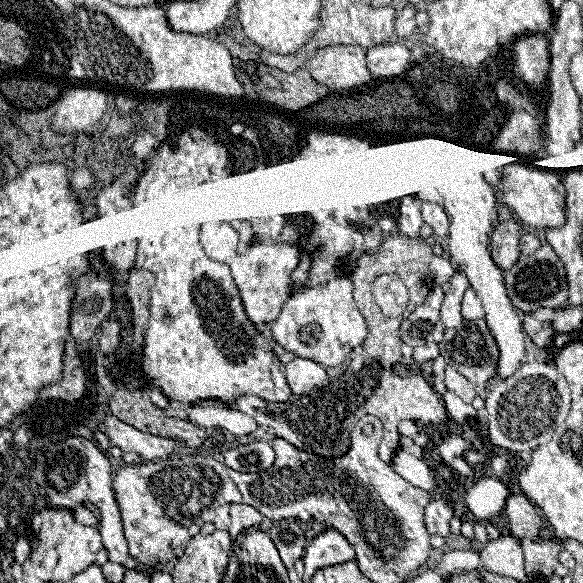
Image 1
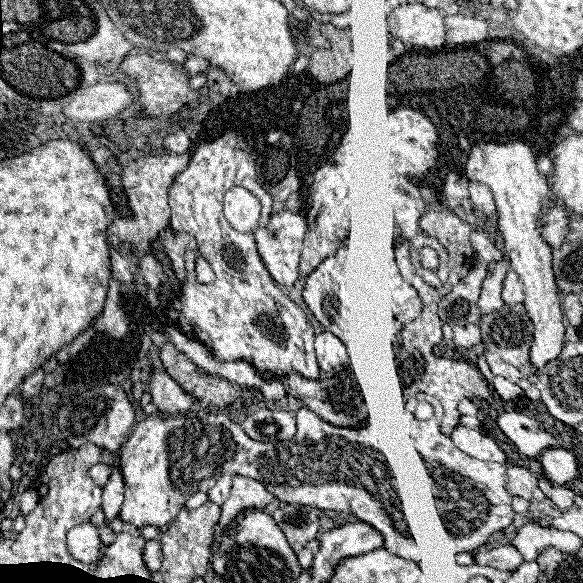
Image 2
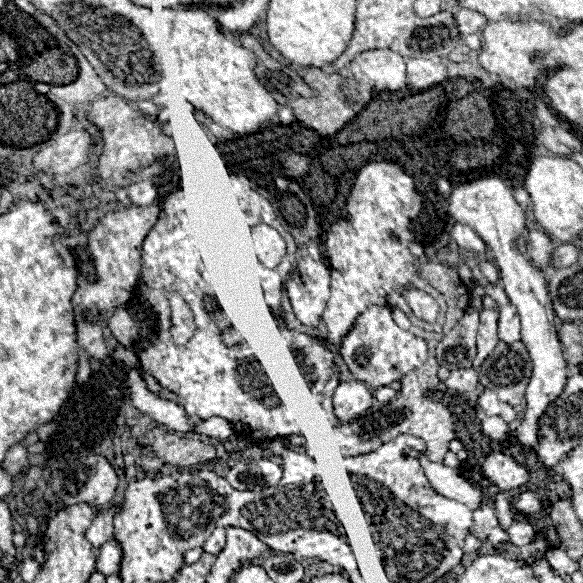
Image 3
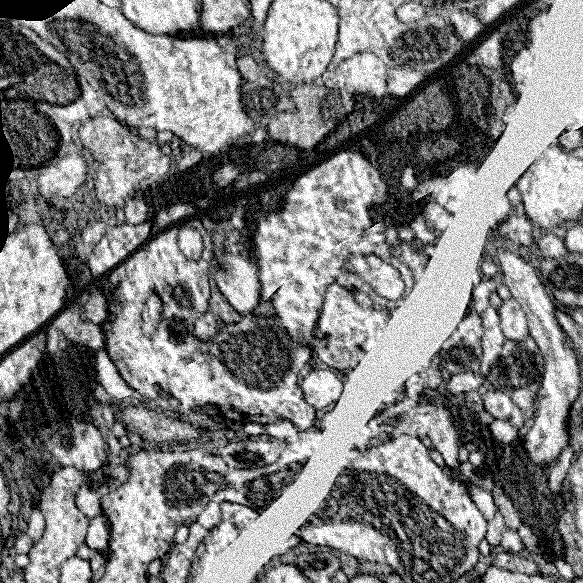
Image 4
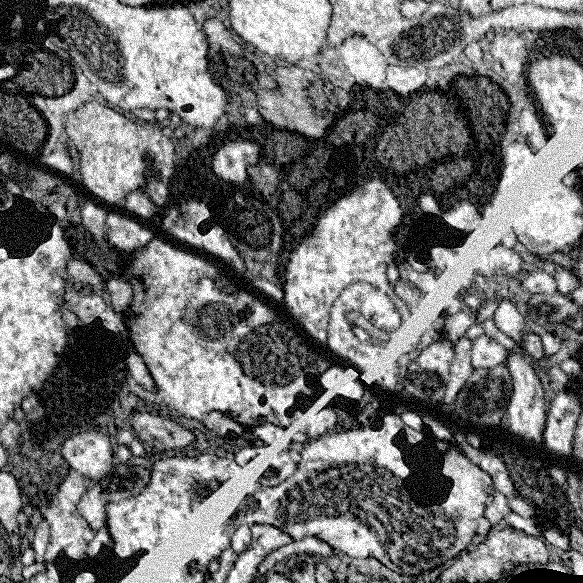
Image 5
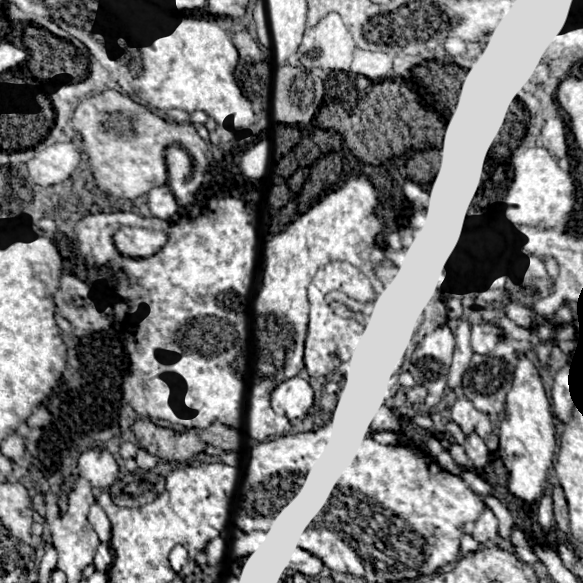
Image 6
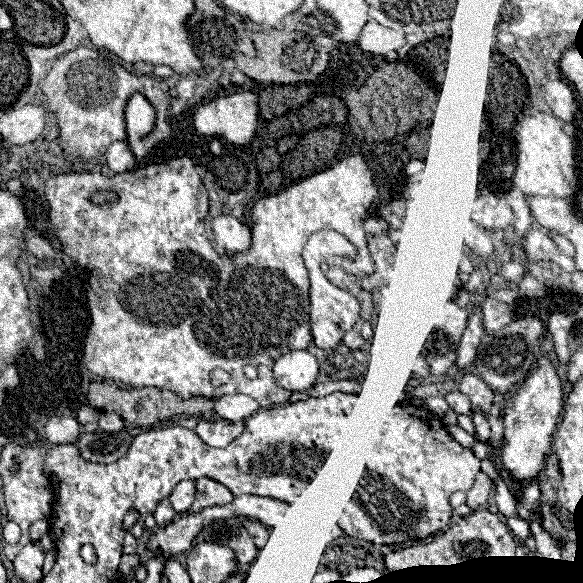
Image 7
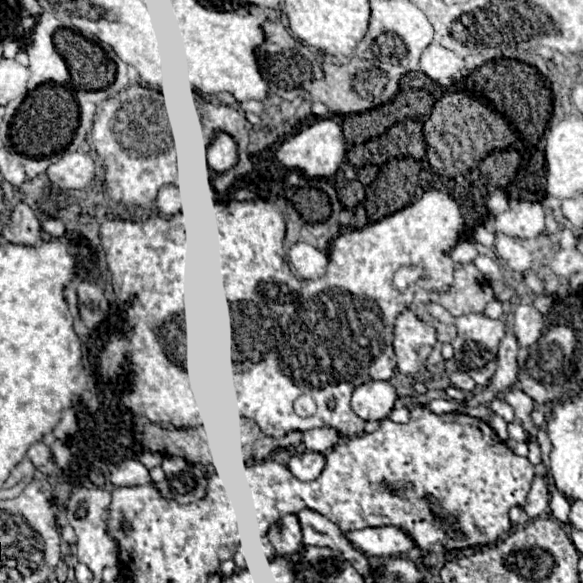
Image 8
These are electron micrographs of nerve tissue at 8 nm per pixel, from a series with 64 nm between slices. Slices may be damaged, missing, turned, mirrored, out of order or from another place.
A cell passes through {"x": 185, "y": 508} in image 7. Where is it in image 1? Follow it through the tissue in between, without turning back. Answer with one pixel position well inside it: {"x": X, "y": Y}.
{"x": 222, "y": 514}

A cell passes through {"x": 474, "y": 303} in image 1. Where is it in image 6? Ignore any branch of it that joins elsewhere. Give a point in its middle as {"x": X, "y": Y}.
{"x": 484, "y": 337}

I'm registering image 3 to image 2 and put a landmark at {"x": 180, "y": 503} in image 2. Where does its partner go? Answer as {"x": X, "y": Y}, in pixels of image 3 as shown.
{"x": 181, "y": 556}

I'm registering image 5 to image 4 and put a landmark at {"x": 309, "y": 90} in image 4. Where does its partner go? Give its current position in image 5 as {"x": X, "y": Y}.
{"x": 298, "y": 74}

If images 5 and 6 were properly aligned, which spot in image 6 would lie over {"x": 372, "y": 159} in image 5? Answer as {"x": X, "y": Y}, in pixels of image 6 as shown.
{"x": 348, "y": 143}

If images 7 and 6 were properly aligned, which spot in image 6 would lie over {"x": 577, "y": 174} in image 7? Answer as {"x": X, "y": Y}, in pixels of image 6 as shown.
{"x": 567, "y": 200}

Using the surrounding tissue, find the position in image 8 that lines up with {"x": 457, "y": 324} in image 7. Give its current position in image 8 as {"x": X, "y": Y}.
{"x": 494, "y": 333}

